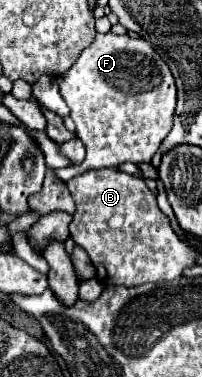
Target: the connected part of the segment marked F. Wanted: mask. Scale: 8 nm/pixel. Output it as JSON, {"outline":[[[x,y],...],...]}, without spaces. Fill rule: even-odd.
{"outline":[[[96,33],[94,41],[80,53],[74,65],[58,77],[60,93],[70,107],[70,117],[76,125],[76,137],[82,139],[86,147],[86,159],[78,167],[68,167],[66,173],[56,173],[58,179],[72,179],[76,173],[90,169],[112,167],[116,169],[124,161],[150,163],[152,155],[160,149],[162,139],[172,129],[174,109],[176,109],[176,83],[164,63],[164,59],[150,47],[142,37],[116,35],[116,33]]]}

